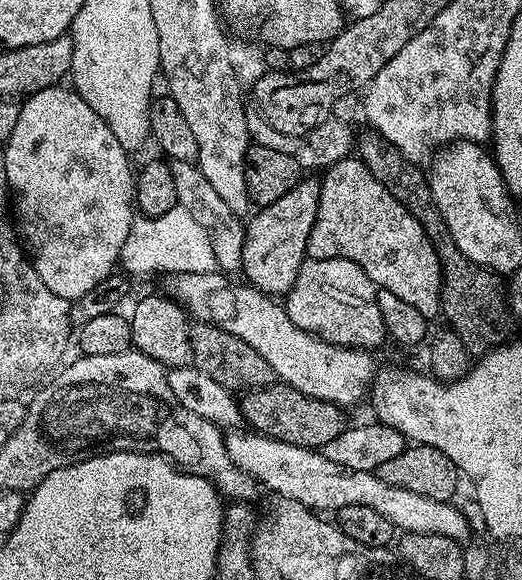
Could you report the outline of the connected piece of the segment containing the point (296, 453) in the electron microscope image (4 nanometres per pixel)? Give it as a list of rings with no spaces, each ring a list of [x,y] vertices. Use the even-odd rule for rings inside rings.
[[[242,429],[227,430],[224,438],[228,457],[232,457],[240,470],[252,476],[265,490],[267,487],[275,491],[275,496],[294,499],[315,513],[337,513],[344,509],[344,505],[368,505],[368,509],[384,513],[384,517],[388,517],[388,521],[392,521],[395,528],[403,532],[440,533],[444,537],[462,541],[470,531],[465,513],[454,507],[453,502],[432,501],[430,497],[420,497],[418,493],[393,487],[380,481],[377,473],[372,471],[344,469],[344,465],[336,465],[336,461],[325,459],[321,450],[288,445],[250,429],[246,429],[246,432],[242,432]]]

